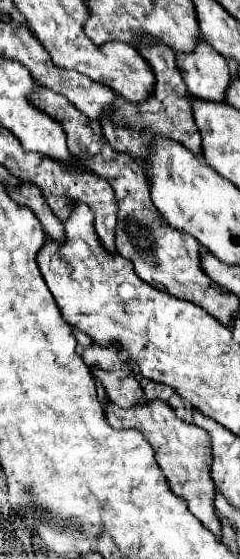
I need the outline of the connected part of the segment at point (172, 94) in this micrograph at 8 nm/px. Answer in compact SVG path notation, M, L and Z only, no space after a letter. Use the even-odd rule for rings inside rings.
M137 42L135 48L141 50L141 56L145 56L147 64L153 68L157 88L153 90L153 96L149 96L149 100L145 100L145 104L129 104L123 96L119 96L117 104L113 106L113 112L109 112L109 116L105 116L105 120L99 120L103 136L107 138L107 142L111 144L111 148L115 152L125 152L139 160L145 160L145 156L147 156L145 148L147 148L151 136L157 136L157 134L181 142L187 150L191 150L193 154L199 156L201 154L201 136L193 122L193 110L191 110L189 98L187 98L189 96L187 86L175 64L175 52L171 48L165 48L165 44L149 44L149 42L143 42L143 44Z

